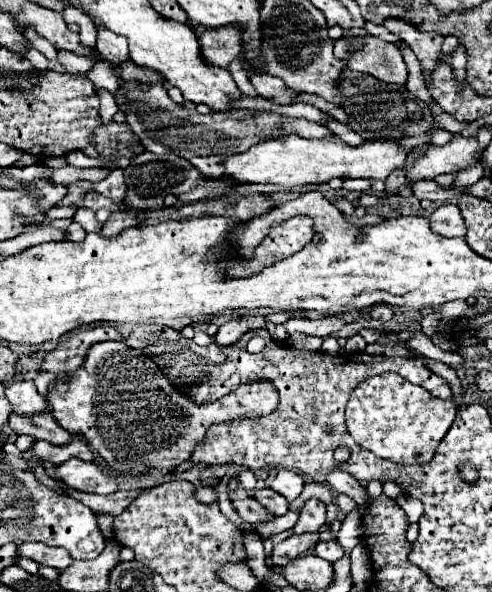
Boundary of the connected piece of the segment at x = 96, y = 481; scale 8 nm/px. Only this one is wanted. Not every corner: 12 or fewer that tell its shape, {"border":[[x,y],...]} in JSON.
{"border":[[70,459],[56,465],[54,479],[98,495],[116,491],[116,481],[94,463]]}

